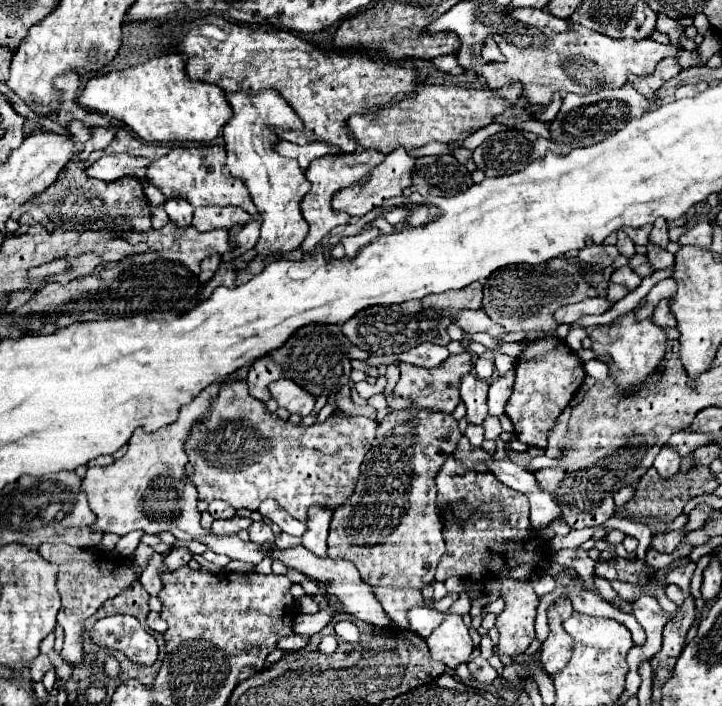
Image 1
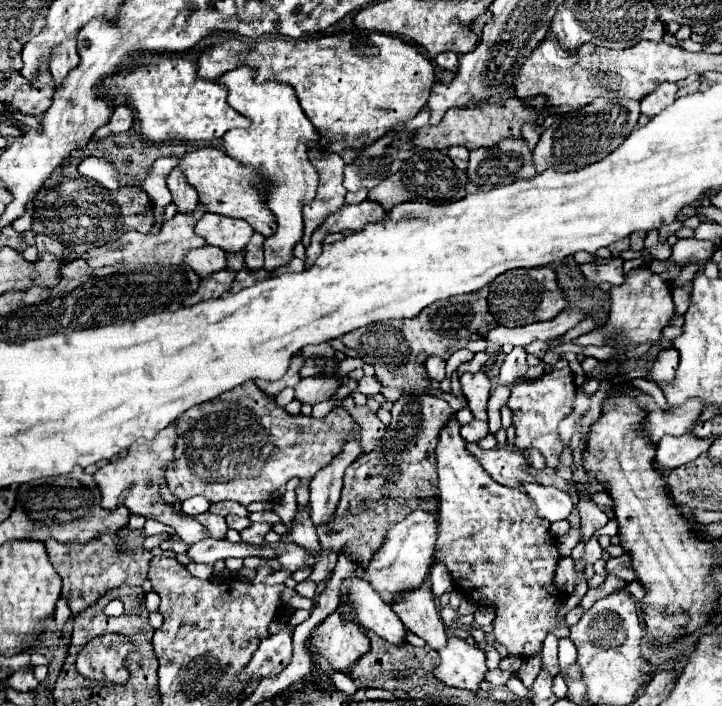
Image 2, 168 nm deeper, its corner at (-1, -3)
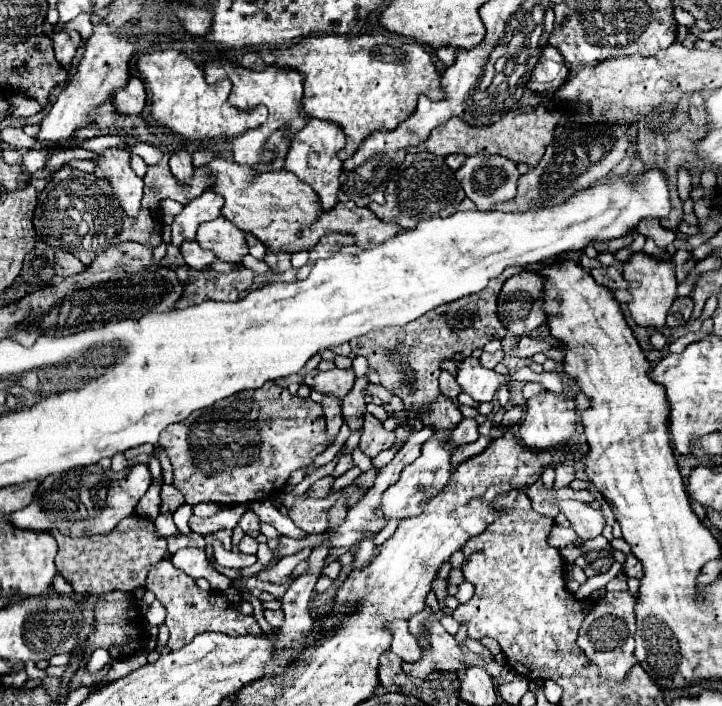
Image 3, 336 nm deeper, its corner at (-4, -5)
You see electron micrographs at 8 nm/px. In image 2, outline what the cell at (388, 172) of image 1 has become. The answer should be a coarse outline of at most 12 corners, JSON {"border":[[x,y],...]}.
{"border":[[374,200],[344,204],[312,234],[306,266],[314,264],[322,238],[330,232],[360,230],[382,220],[384,208]]}

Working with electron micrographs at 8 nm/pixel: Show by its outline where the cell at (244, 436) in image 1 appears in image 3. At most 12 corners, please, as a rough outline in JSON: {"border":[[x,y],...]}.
{"border":[[267,382],[167,426],[189,504],[253,502],[327,448]]}

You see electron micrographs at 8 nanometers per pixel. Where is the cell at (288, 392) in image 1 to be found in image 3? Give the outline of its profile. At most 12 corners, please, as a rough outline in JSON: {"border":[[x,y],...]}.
{"border":[[353,368],[315,376],[313,388],[345,398],[355,382]]}

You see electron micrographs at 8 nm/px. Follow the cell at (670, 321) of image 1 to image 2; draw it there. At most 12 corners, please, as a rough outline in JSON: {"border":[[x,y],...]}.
{"border":[[690,284],[672,288],[676,316],[688,310]]}

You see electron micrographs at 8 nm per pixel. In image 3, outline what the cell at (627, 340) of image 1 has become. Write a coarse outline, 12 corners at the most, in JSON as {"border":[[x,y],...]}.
{"border":[[635,252],[623,276],[631,318],[663,328],[677,296],[671,254]]}

